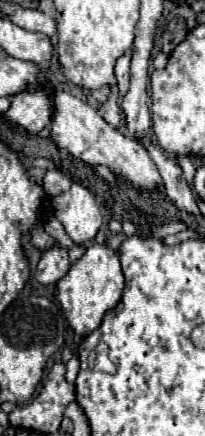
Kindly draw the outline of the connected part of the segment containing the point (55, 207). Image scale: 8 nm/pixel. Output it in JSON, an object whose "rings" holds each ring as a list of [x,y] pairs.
{"rings":[[[72,184],[68,192],[50,198],[48,206],[76,244],[92,240],[102,226],[98,204],[90,190],[86,190],[82,184]]]}

